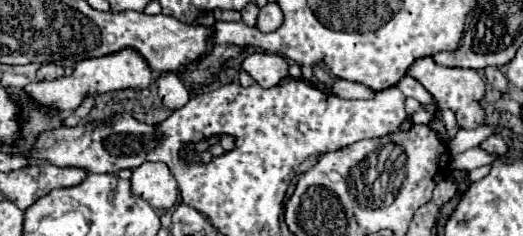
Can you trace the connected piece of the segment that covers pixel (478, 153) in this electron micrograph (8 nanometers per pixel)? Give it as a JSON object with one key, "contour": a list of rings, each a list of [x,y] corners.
{"contour":[[[470,148],[462,154],[454,154],[452,156],[452,162],[450,166],[454,170],[474,170],[474,168],[480,168],[484,164],[492,164],[496,158],[490,156],[488,152],[484,152],[482,148]]]}

